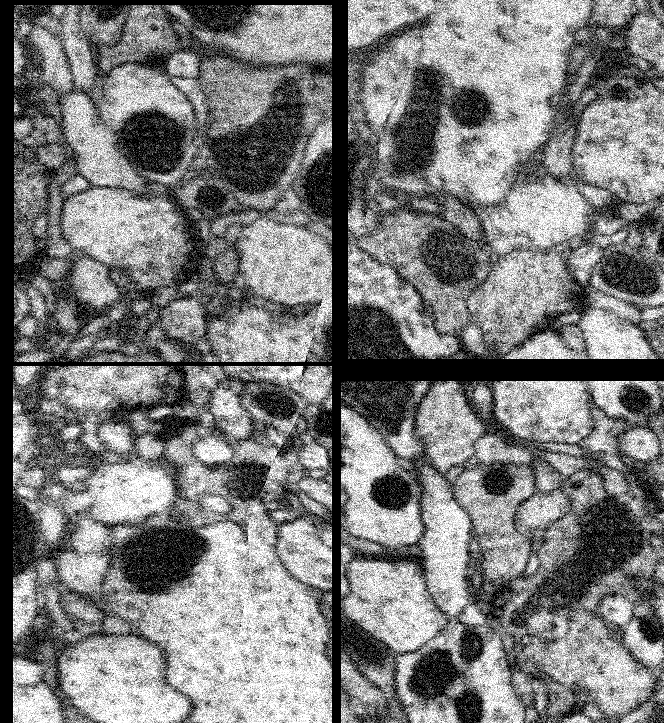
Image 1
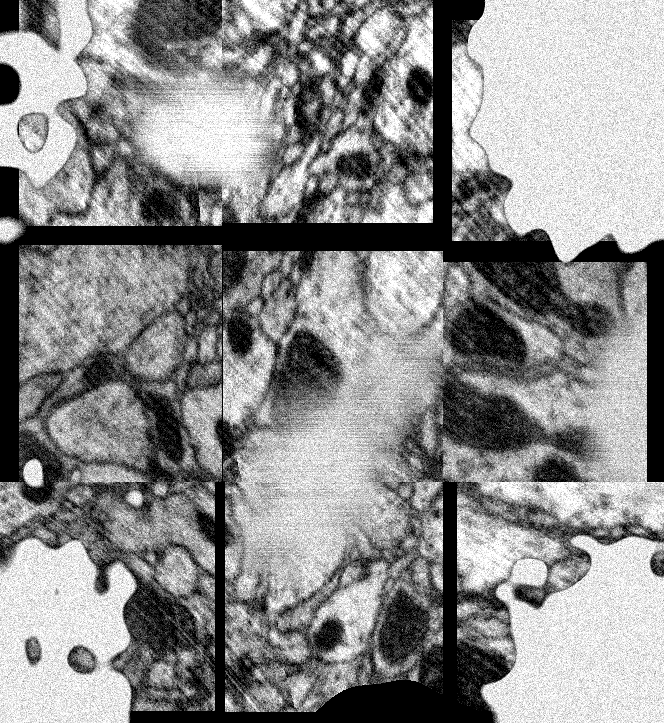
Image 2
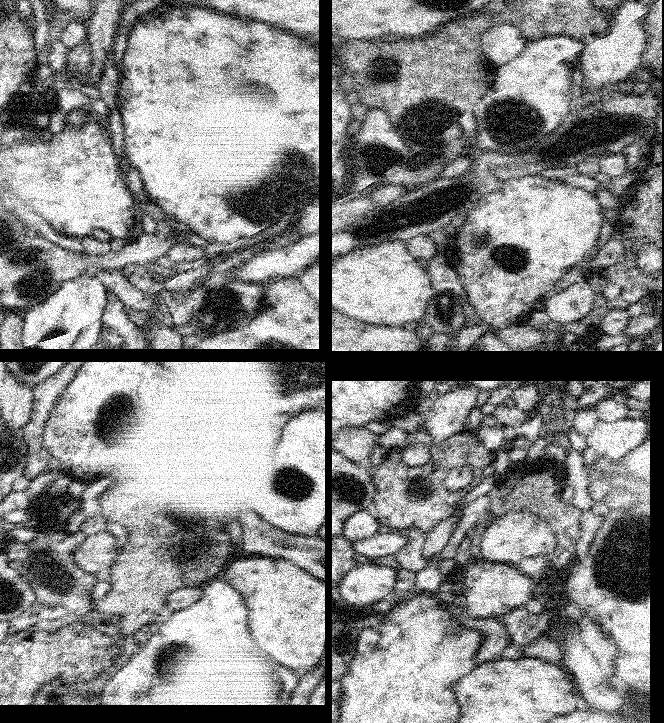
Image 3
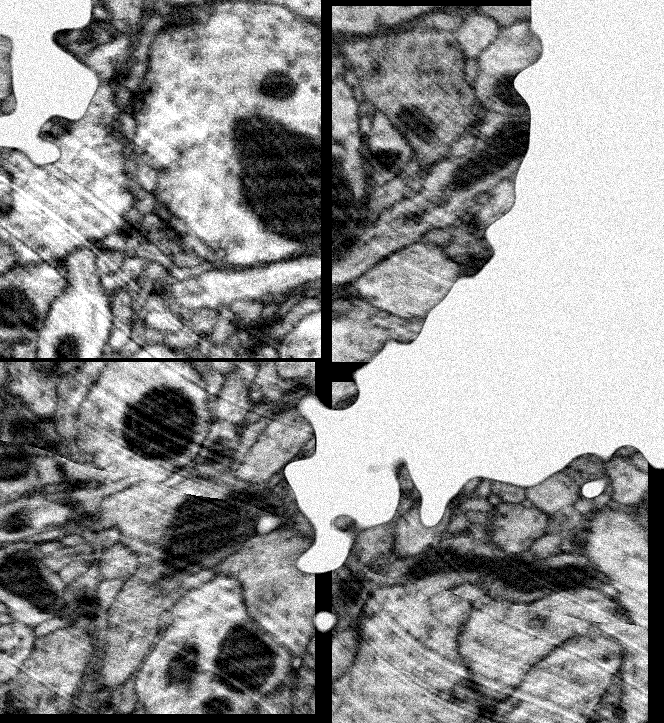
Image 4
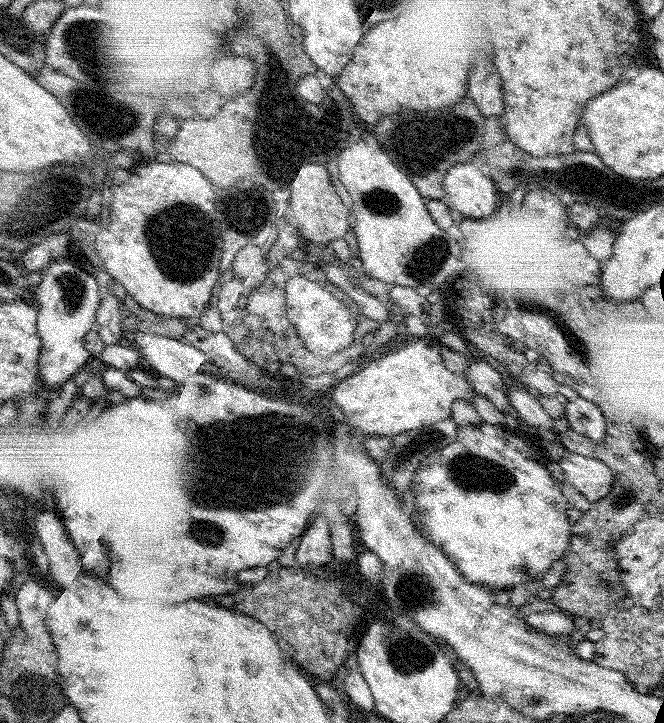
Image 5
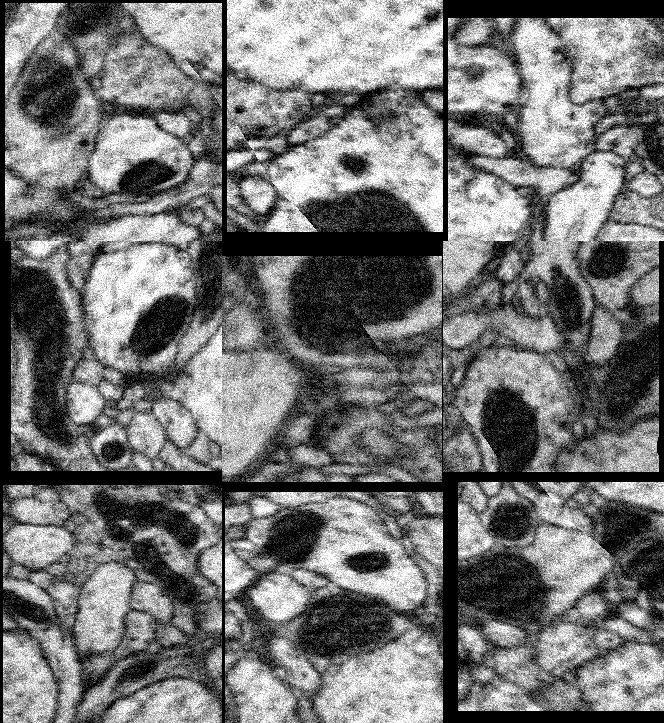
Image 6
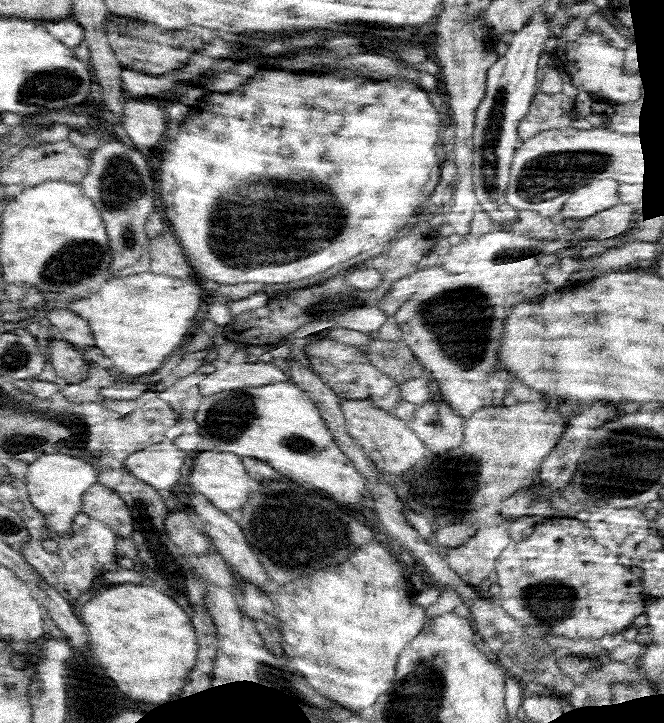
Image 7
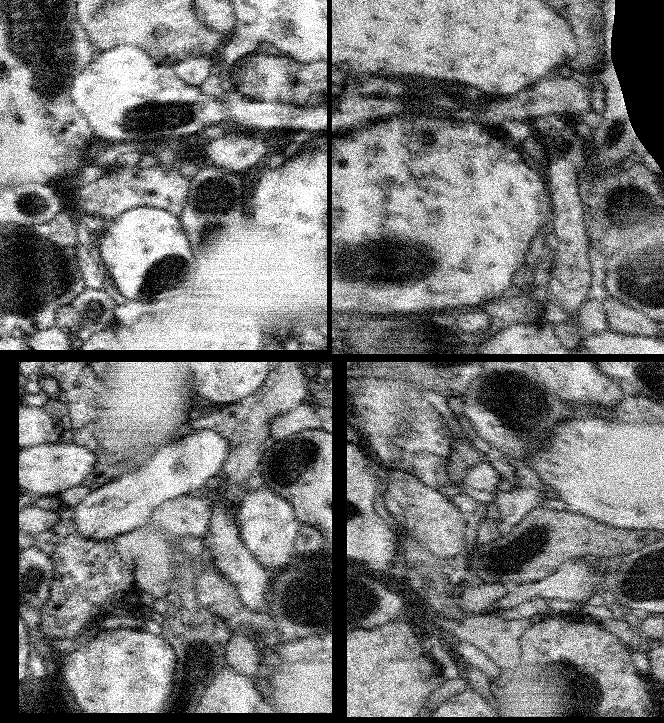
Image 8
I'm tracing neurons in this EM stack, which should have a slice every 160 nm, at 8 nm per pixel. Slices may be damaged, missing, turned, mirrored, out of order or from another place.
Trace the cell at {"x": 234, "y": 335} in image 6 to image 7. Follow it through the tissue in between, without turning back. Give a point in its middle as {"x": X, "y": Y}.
{"x": 167, "y": 256}

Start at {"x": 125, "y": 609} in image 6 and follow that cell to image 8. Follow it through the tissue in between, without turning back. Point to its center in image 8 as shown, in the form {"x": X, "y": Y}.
{"x": 185, "y": 466}

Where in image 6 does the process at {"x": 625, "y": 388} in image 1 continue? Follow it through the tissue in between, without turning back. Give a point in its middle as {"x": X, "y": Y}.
{"x": 576, "y": 214}

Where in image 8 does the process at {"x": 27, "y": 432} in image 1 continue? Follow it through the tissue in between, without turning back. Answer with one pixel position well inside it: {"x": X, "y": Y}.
{"x": 27, "y": 427}

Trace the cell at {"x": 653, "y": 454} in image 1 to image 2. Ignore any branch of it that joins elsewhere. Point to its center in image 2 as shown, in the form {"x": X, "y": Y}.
{"x": 291, "y": 649}

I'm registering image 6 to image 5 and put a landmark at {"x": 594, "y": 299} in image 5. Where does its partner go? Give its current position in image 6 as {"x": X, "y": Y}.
{"x": 118, "y": 571}

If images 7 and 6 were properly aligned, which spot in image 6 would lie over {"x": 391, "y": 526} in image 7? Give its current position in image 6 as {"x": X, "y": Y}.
{"x": 436, "y": 631}

